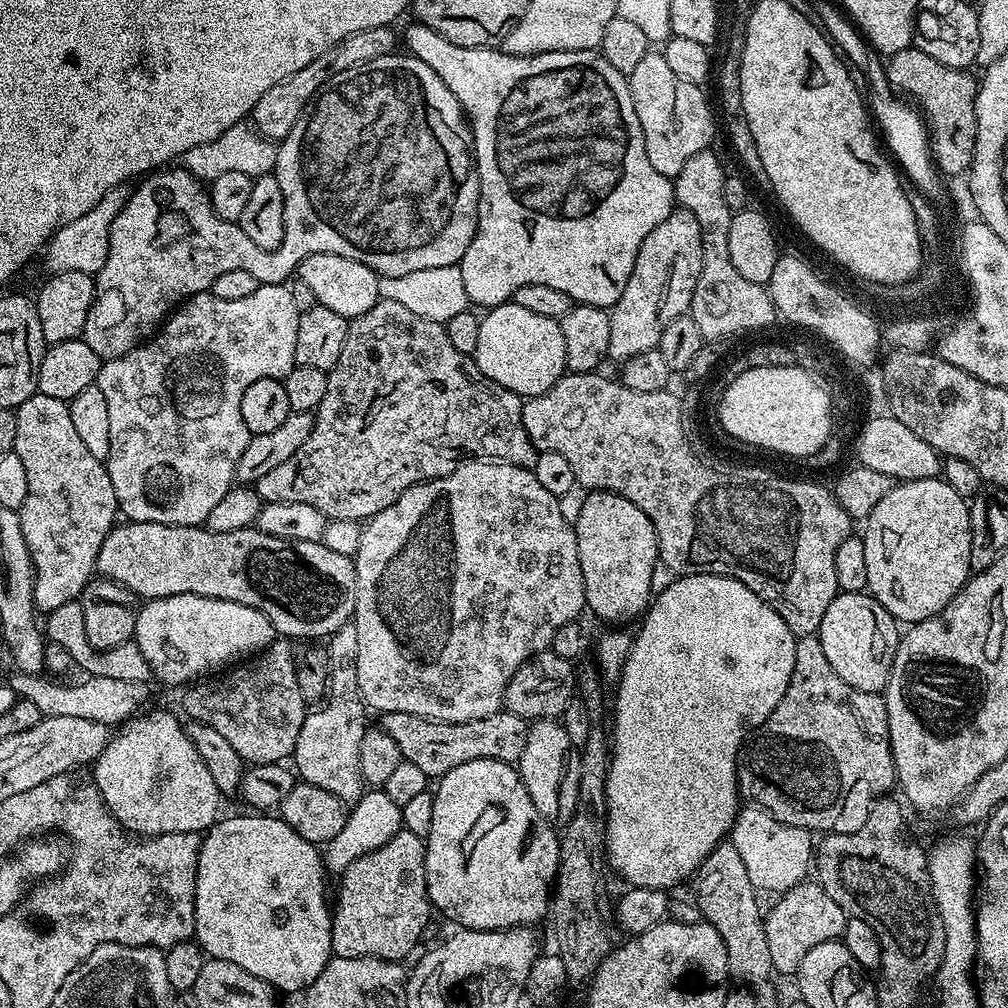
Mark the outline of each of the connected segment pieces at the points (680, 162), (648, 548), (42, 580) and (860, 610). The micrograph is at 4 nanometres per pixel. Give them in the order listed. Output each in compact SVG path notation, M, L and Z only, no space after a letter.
M650 50L638 62L635 70L626 77L630 98L634 102L634 114L638 114L638 122L642 126L642 138L646 142L646 158L650 158L650 166L658 170L658 174L675 178L690 162L694 154L705 151L708 144L716 136L716 120L712 117L712 108L704 97L705 89L694 82L686 82L686 78L678 78L674 70L666 63L663 51Z
M592 490L588 492L586 502L582 502L582 514L578 514L574 527L578 542L578 562L582 566L582 582L586 586L584 603L587 611L592 611L600 620L609 620L612 626L624 626L627 620L635 621L643 617L654 596L650 578L660 558L654 522L650 522L650 518L646 518L646 514L642 514L634 502L613 492Z
M37 391L36 395L26 398L26 402L22 402L14 411L14 450L18 458L22 458L28 487L26 502L22 502L18 515L22 538L26 538L32 559L34 602L41 613L47 614L58 610L58 606L66 606L66 602L79 600L80 593L89 580L93 579L98 550L102 550L106 534L112 532L118 520L114 482L110 482L105 461L94 458L94 454L86 450L86 445L82 443L74 422L70 419L70 410L65 401L50 398Z
M867 591L840 592L826 609L826 618L822 618L818 635L822 651L830 666L838 670L842 682L850 682L850 686L863 692L883 693L902 635L901 629L896 627L896 617L891 616Z

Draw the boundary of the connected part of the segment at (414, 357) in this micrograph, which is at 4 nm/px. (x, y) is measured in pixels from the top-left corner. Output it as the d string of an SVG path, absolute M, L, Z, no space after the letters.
M379 299L374 306L370 306L370 310L366 310L366 314L354 316L348 320L346 342L342 342L342 354L338 354L338 362L328 373L326 394L314 413L316 421L310 430L310 438L306 438L306 442L298 446L298 451L291 458L286 458L286 462L274 466L270 474L262 474L262 478L256 480L254 487L265 504L306 502L307 505L322 510L322 514L329 520L364 522L378 515L382 510L386 510L386 506L395 502L410 486L421 484L424 480L437 480L439 476L450 475L456 469L456 465L465 458L494 460L501 464L513 464L519 468L535 469L538 453L526 434L526 428L522 426L523 409L524 400L518 394L514 394L514 390L506 390L506 386L498 386L498 382L486 378L486 374L478 370L472 356L454 350L454 345L450 342L444 325L430 322L430 318L418 318L418 314L414 314L414 310L406 310L402 302Z

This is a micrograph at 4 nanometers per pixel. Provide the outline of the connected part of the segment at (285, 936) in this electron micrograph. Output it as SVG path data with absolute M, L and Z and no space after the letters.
M276 814L228 816L203 833L196 871L194 939L213 960L234 962L242 970L270 982L277 993L303 993L332 959L332 913L321 849L294 834Z

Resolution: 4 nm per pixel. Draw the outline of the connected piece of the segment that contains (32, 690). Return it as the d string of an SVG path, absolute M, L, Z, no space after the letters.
M21 672L15 673L14 690L21 699L33 702L41 717L72 717L87 721L116 726L131 719L141 708L142 702L148 696L149 687L142 683L123 682L116 678L91 676L78 686L62 686L52 682L49 677Z

